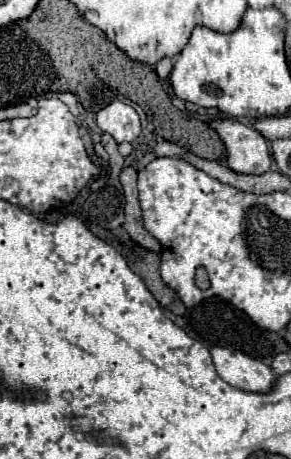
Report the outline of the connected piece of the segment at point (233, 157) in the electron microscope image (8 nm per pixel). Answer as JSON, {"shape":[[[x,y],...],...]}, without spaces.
{"shape":[[[218,117],[210,127],[220,135],[228,151],[228,167],[236,173],[264,173],[272,165],[266,139],[252,127],[230,119]]]}

